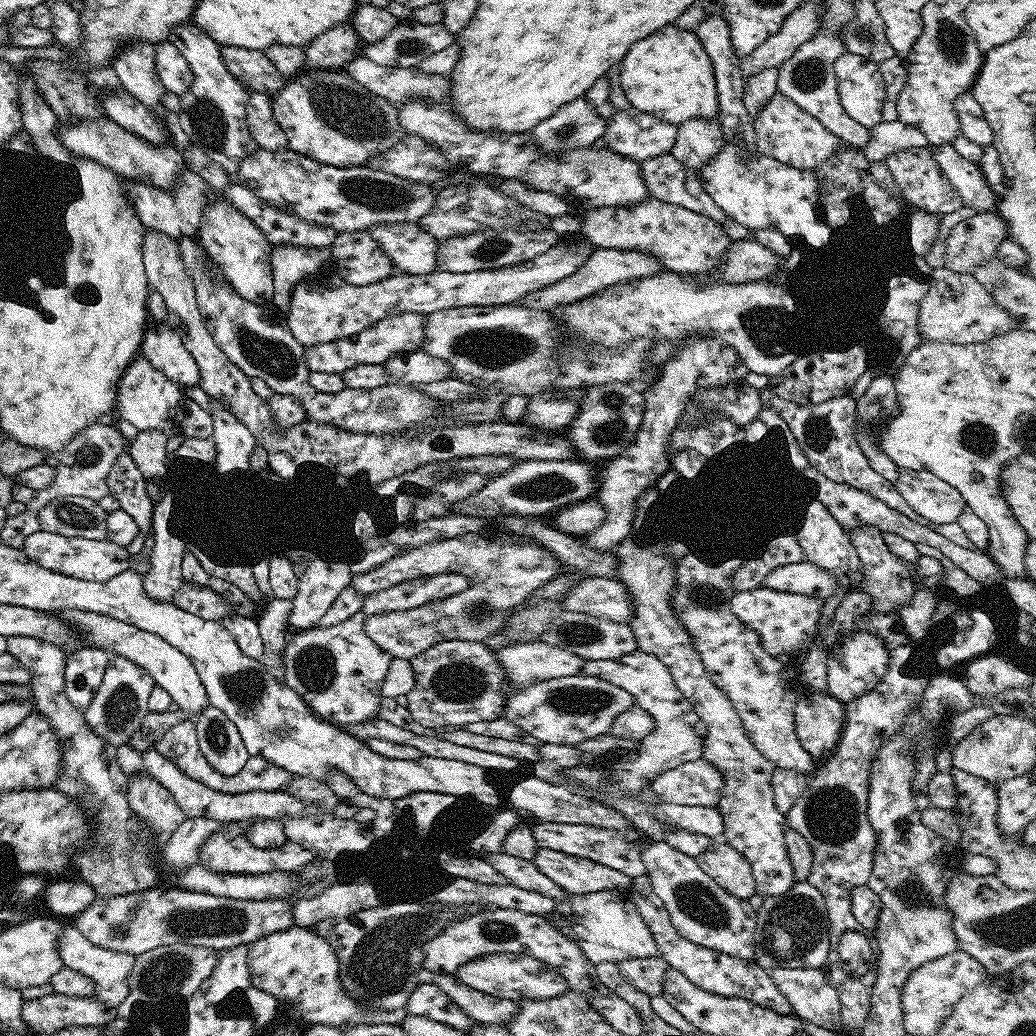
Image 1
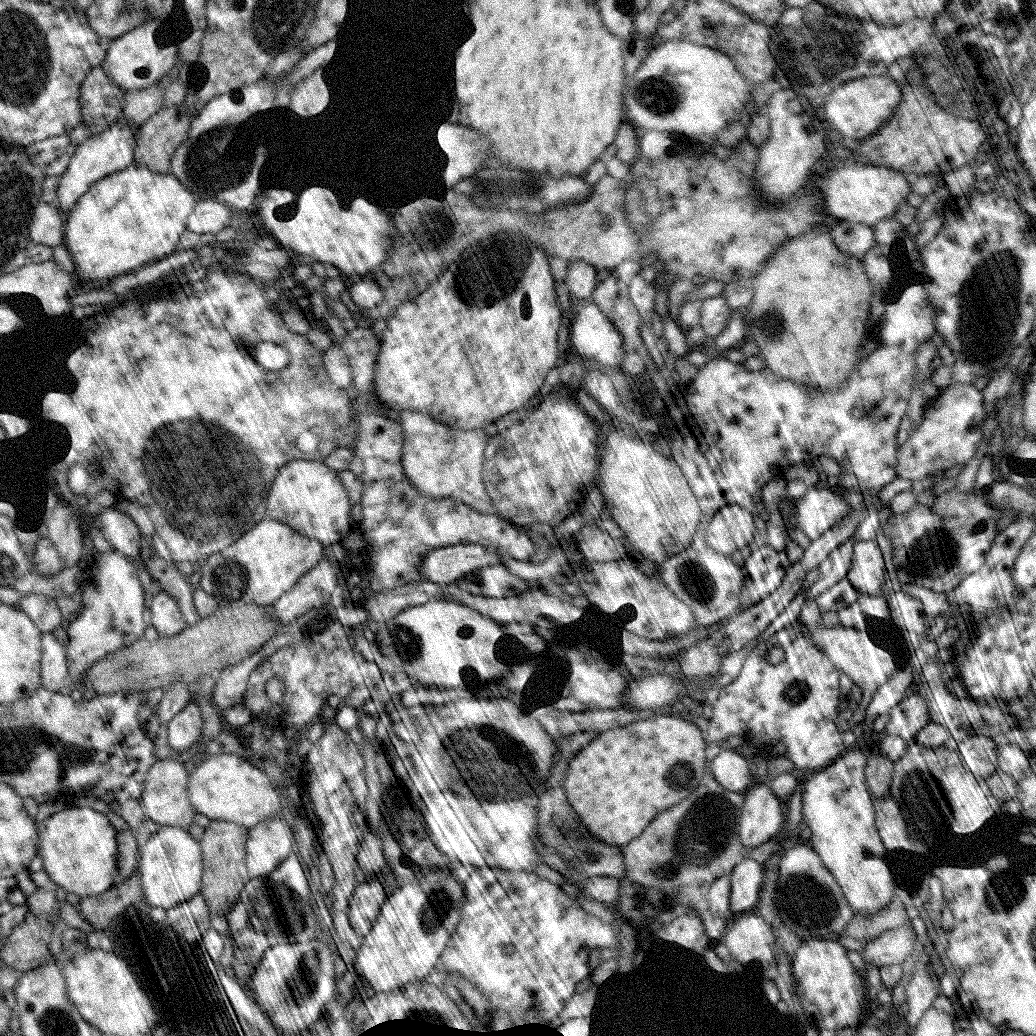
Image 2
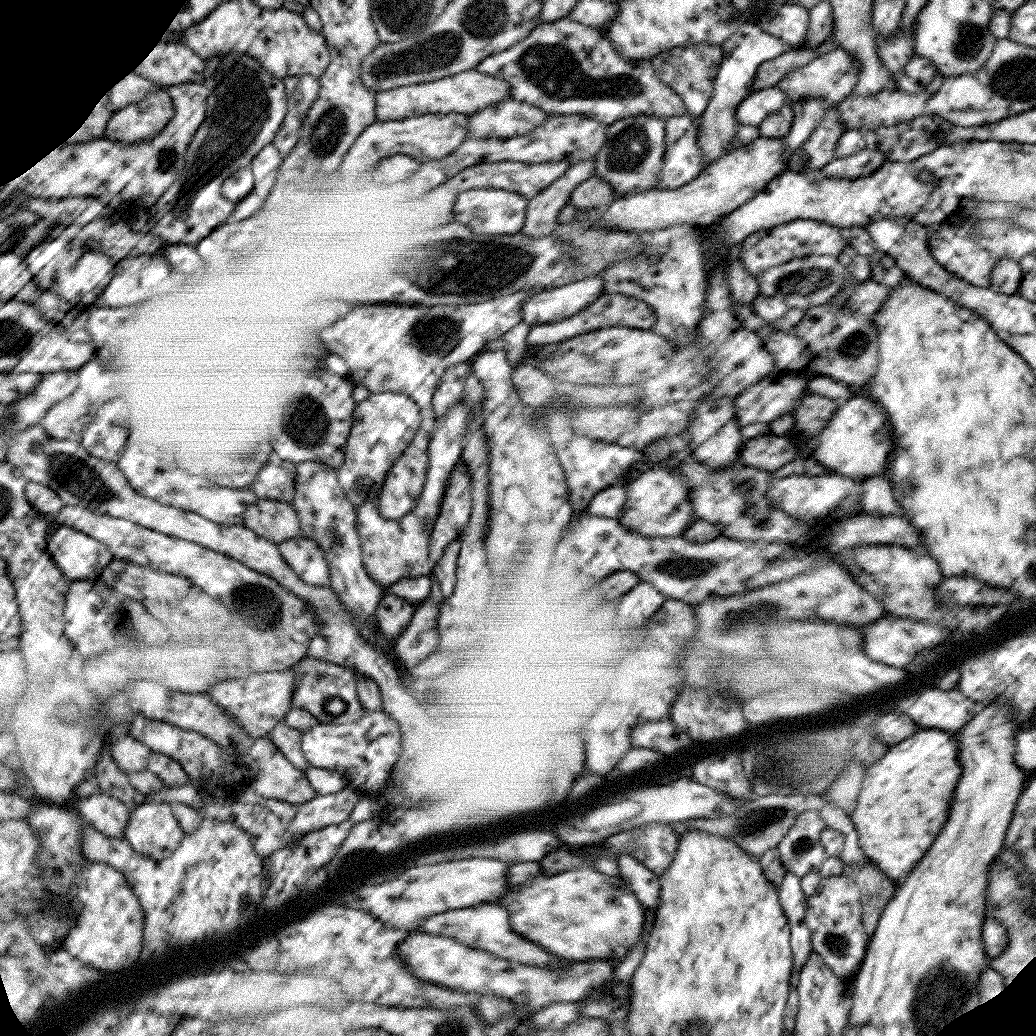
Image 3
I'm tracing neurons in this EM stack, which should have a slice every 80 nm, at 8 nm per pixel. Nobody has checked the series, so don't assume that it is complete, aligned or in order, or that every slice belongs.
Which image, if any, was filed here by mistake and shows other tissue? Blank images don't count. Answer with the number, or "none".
2

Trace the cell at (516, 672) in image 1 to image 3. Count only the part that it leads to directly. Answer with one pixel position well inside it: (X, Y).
(276, 482)

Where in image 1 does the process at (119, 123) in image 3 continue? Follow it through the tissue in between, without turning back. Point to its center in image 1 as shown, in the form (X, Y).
(512, 975)

